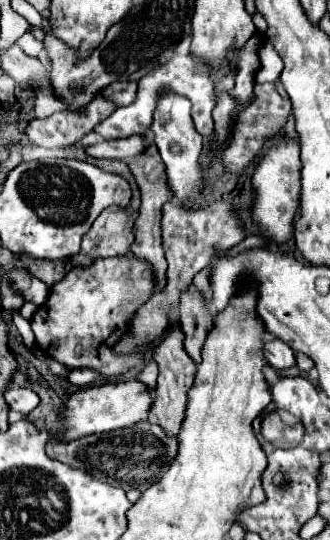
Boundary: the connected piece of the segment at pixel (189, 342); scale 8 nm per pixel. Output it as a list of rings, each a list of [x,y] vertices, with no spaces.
[[[185,291],[181,295],[181,329],[185,333],[185,349],[195,363],[201,359],[201,349],[211,331],[213,317],[211,317],[211,303],[203,299],[197,291]]]

